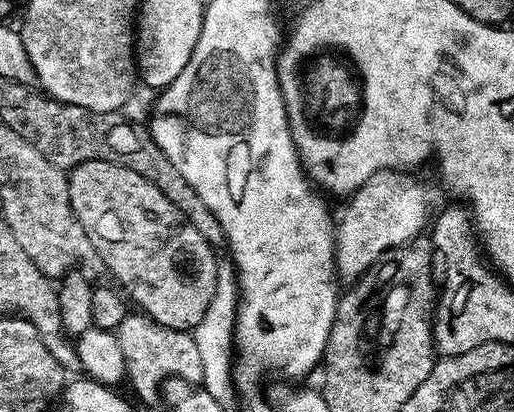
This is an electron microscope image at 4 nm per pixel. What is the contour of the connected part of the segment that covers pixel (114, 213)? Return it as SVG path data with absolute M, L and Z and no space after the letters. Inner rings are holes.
M115 161L79 163L71 170L73 209L102 257L108 276L127 294L128 300L155 323L172 329L191 331L207 312L207 303L215 295L215 249L190 225L167 196L138 171Z

